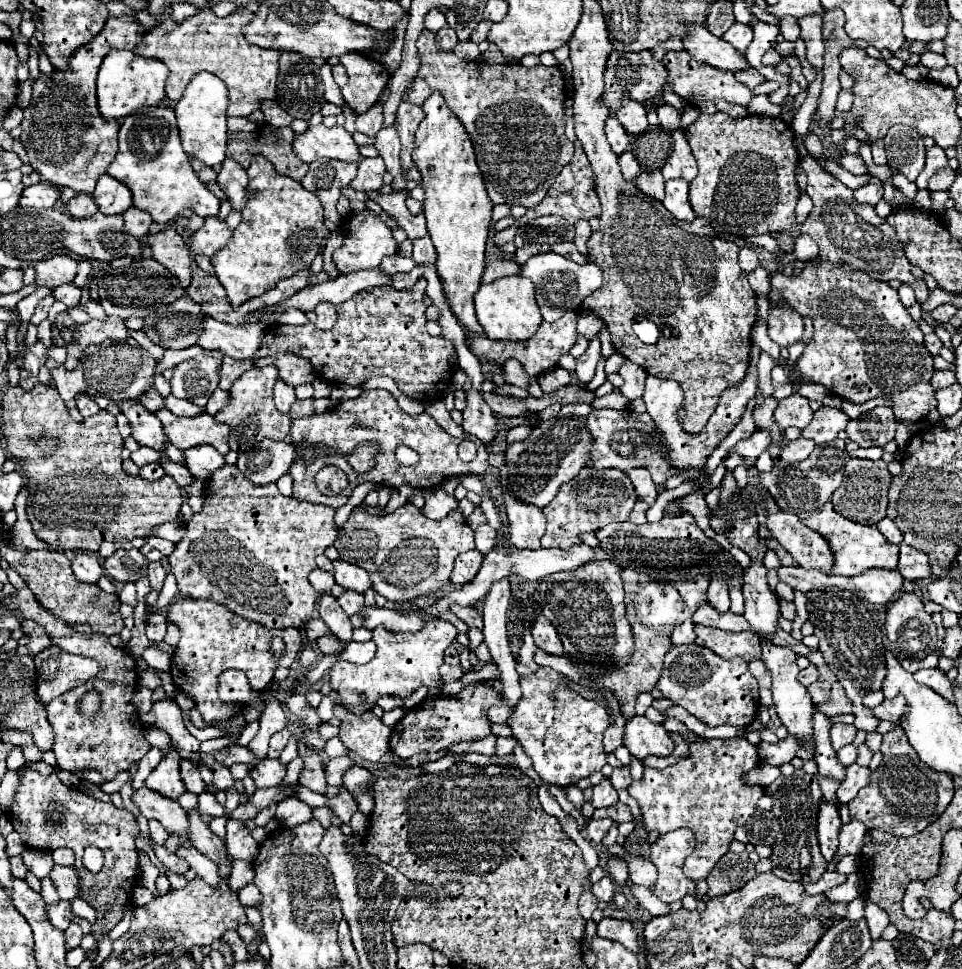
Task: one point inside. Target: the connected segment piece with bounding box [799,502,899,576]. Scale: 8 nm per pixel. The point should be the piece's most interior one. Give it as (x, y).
(851, 556)

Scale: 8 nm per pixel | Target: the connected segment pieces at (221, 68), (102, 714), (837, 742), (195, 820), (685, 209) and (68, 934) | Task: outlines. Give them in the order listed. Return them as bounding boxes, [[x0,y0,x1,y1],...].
[[133,8,279,116],[1,586,151,780],[831,724,857,752],[187,808,229,862],[663,178,695,222],[65,924,83,952]]

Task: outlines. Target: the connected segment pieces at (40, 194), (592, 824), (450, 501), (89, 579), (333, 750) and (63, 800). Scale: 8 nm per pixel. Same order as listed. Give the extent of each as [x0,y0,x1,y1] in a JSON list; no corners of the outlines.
[[19,182,61,210],[585,818,613,844],[421,488,457,520],[71,552,103,584],[324,737,351,758],[9,770,139,952]]

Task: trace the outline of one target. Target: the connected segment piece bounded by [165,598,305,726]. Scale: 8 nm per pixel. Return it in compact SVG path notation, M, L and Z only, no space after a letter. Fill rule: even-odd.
M175 600L167 606L167 622L175 624L181 632L181 640L171 658L171 676L175 686L185 692L201 712L205 726L227 722L243 708L243 702L223 702L217 696L217 678L223 670L241 670L249 678L253 692L265 692L273 684L273 674L279 666L291 666L297 654L303 650L305 638L297 628L269 630L253 620L245 620L225 606L211 600ZM283 638L285 654L277 656L271 652L271 640Z

